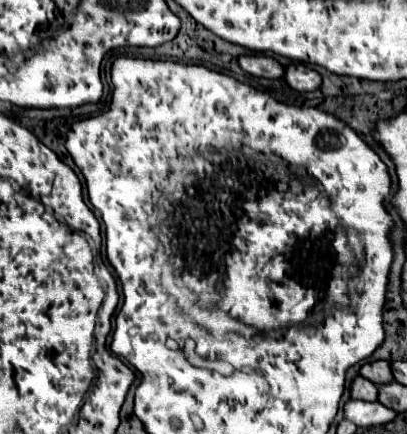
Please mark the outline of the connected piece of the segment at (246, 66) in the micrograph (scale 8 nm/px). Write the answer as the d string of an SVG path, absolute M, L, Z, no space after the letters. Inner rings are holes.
M241 55L239 65L243 71L265 79L281 79L281 73L285 73L285 67L277 59L263 55Z

